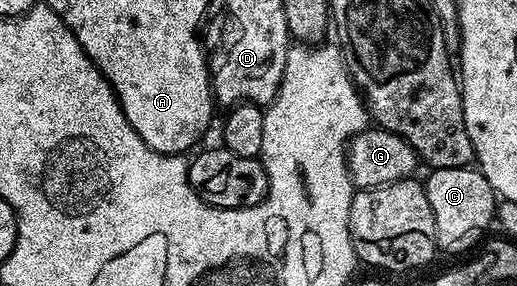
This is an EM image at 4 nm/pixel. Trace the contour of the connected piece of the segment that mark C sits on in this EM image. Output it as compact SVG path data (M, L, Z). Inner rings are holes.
M436 167L425 179L429 209L433 209L435 246L440 252L466 241L470 235L483 231L497 215L497 196L482 171L470 167Z

